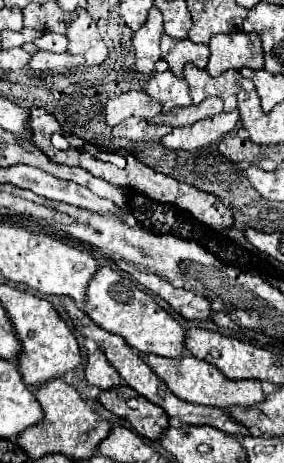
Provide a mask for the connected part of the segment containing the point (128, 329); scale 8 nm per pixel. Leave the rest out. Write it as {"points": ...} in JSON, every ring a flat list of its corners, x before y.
{"points":[[101,268,93,276,87,288,85,314,89,314,89,318,103,330,123,336,127,344,141,354,179,358,185,350,185,328,169,312,165,312,147,292,137,288,131,278,111,268]]}

